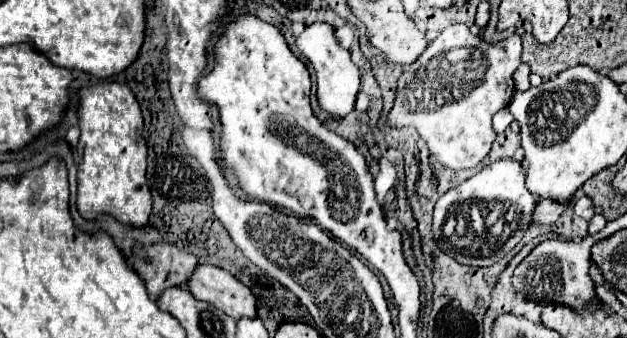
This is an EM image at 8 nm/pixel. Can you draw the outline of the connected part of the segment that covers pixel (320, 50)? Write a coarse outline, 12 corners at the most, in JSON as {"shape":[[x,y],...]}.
{"shape":[[312,23],[296,39],[318,77],[318,103],[354,109],[360,69],[334,27]]}

